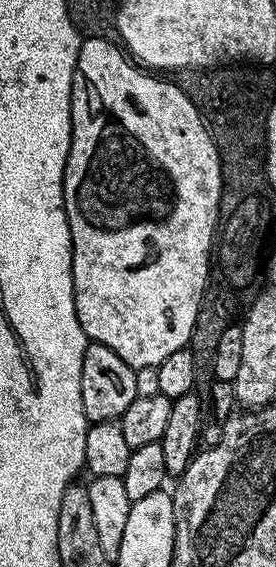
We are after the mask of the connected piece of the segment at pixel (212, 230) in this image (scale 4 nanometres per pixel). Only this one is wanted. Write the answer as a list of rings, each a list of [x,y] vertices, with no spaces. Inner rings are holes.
[[[106,37],[83,38],[78,45],[76,69],[72,77],[70,94],[72,141],[62,178],[62,206],[66,208],[72,245],[74,304],[80,329],[84,329],[89,342],[112,349],[112,353],[116,353],[120,361],[124,361],[132,368],[157,368],[164,361],[164,357],[172,357],[172,353],[189,344],[192,329],[196,325],[196,313],[202,304],[202,294],[206,292],[206,279],[210,276],[210,252],[218,225],[218,206],[222,200],[222,163],[218,160],[214,138],[210,136],[210,128],[203,121],[201,111],[182,92],[177,82],[165,83],[162,80],[165,78],[147,73],[141,66],[135,65],[127,58],[117,42],[114,44],[109,43],[110,41]]]

